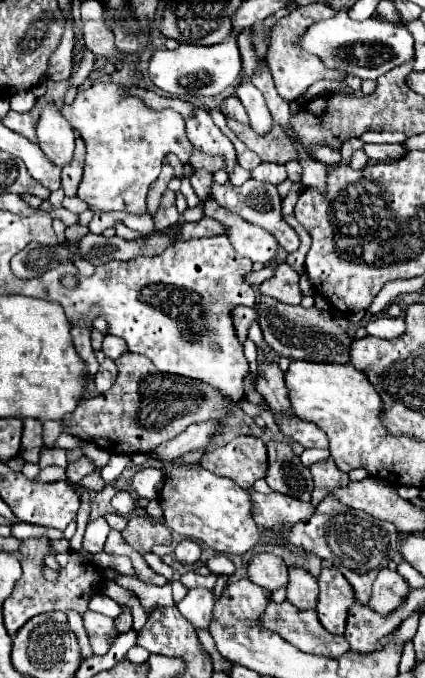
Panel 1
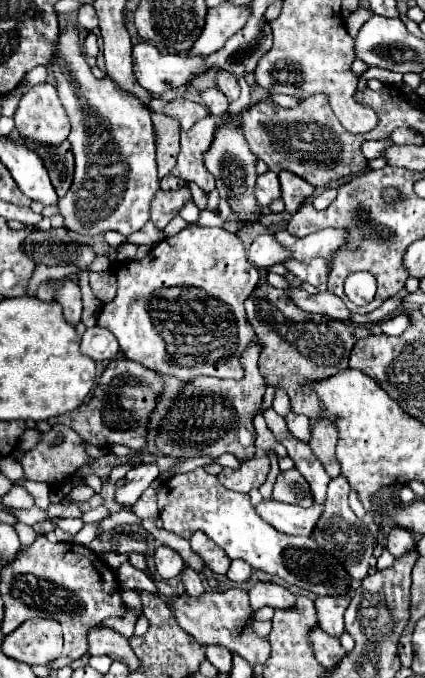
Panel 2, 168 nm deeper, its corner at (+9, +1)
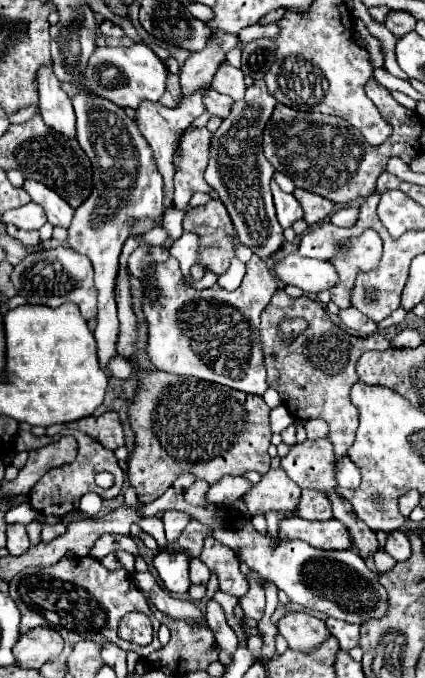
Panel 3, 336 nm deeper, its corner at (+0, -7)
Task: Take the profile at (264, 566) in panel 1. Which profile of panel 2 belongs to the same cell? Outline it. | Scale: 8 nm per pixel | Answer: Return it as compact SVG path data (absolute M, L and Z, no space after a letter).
M255 582L249 592L249 602L253 604L253 612L257 612L263 606L293 608L295 596L283 586L269 584L269 582Z

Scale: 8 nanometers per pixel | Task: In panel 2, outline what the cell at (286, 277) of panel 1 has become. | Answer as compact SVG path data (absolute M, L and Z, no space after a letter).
M293 288L289 290L291 292L291 300L307 310L307 312L315 312L315 314L325 314L333 320L341 320L341 322L347 322L351 318L351 312L347 310L347 306L343 304L341 298L333 296L333 292L321 292L317 296L309 296L305 290L301 288Z

